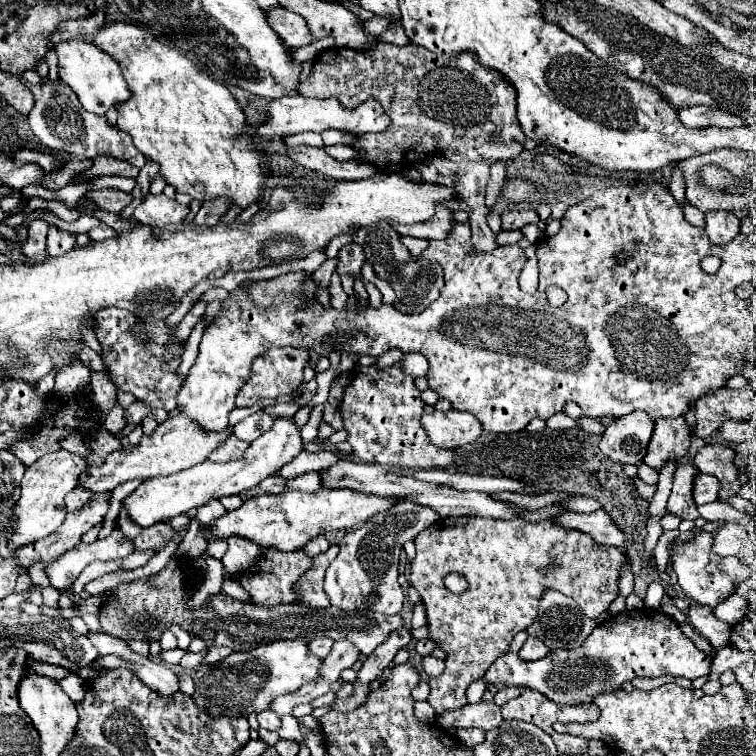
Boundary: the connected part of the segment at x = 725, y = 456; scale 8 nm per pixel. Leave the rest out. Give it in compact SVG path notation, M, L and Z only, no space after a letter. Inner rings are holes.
M706 444L698 450L698 454L694 456L696 466L706 472L712 474L720 480L720 498L722 502L726 502L730 496L734 496L738 492L738 478L736 478L736 468L734 468L734 450L728 444Z

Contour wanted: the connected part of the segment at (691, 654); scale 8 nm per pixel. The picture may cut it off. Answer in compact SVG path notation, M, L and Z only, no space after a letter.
M654 608L620 612L598 624L586 642L574 650L550 650L546 658L536 662L522 662L518 654L506 652L498 658L484 680L488 684L528 686L552 702L578 704L592 702L600 690L616 690L636 676L684 676L688 680L708 676L712 658L704 654L678 626L678 622Z

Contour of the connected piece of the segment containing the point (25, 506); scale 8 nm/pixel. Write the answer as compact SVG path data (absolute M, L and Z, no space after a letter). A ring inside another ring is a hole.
M68 450L50 452L26 468L26 474L22 478L22 496L14 506L14 514L18 514L18 530L14 530L8 548L20 548L40 538L46 538L64 522L64 496L72 488L76 488L78 474L82 474L82 470L86 470L86 458L72 454Z

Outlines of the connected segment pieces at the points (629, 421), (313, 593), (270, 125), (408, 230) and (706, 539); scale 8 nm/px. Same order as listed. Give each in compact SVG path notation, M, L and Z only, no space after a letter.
M634 410L622 418L610 422L602 434L600 450L616 462L640 464L646 456L654 422L644 410Z
M330 546L326 552L314 556L314 566L300 578L296 590L300 590L298 604L306 604L308 608L328 608L330 600L324 592L324 572L330 562L336 558L338 546Z
M300 94L294 96L282 96L278 100L272 100L268 104L268 114L266 120L256 126L256 134L264 140L270 140L274 136L288 136L288 134L298 134L298 132L322 132L326 128L334 128L334 130L344 130L350 134L366 134L366 132L382 132L386 130L390 124L388 114L384 112L382 104L374 98L362 102L358 108L354 110L344 110L340 108L338 100L328 98L328 100L318 100L318 98L306 98Z
M444 206L442 210L438 210L438 214L430 222L422 222L418 226L394 226L394 228L400 230L402 236L416 236L416 238L426 238L426 240L444 240L450 236L452 226L454 226L452 210Z
M700 532L700 536L694 542L682 544L678 552L674 552L670 546L670 558L672 558L672 568L678 576L678 584L684 590L686 598L692 598L694 602L698 602L702 606L716 608L722 600L726 600L730 594L734 594L734 590L738 588L738 584L742 580L752 576L752 570L748 566L740 564L738 558L714 556L710 552L710 546L712 546L712 536L708 532Z

